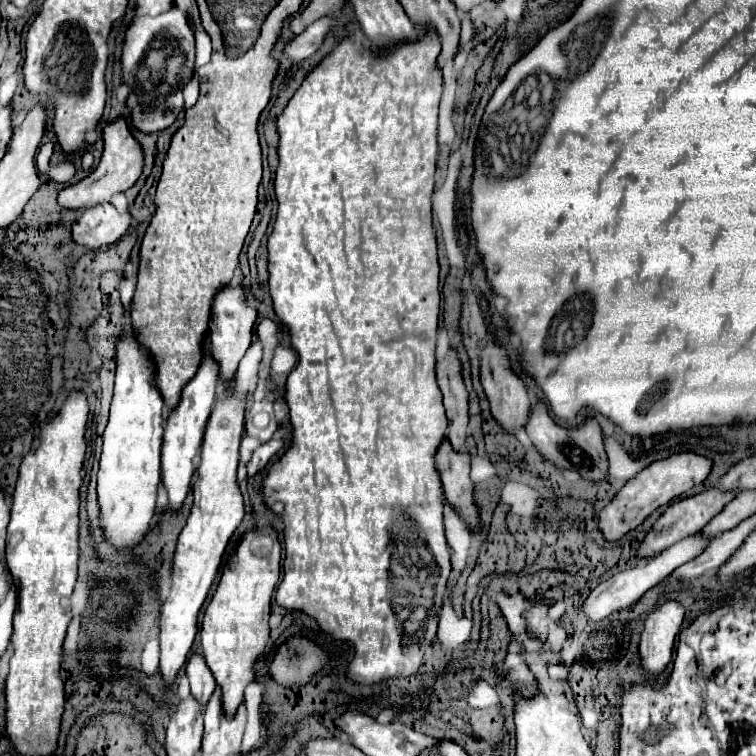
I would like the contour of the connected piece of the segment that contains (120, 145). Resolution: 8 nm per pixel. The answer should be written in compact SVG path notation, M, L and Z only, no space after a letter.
M118 117L116 121L108 123L104 127L102 137L104 137L104 153L102 153L98 167L88 177L84 177L82 181L78 181L78 183L74 183L74 185L70 185L58 193L58 203L62 207L66 207L66 209L96 207L100 203L106 203L114 193L130 189L138 181L138 177L142 175L144 151L142 151L142 145L134 139L124 117Z

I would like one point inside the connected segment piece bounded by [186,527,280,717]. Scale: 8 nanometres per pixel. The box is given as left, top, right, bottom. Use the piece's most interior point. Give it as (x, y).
(234, 633)

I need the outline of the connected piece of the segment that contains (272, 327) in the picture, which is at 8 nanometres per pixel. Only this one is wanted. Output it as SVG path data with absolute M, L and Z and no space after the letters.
M264 319L256 325L256 335L264 345L264 363L268 363L272 359L272 353L276 347L276 333L278 333L278 325L270 319Z

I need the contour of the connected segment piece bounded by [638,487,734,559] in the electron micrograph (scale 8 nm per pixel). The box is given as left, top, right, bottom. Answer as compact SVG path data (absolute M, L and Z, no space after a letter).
M710 487L698 495L686 497L682 501L676 501L672 505L668 505L668 509L658 517L658 521L652 525L652 529L648 531L648 535L644 537L644 541L638 545L638 559L650 559L654 555L658 555L660 551L664 551L666 547L696 535L714 515L718 515L722 511L722 507L734 497L734 493L722 493L716 487Z

